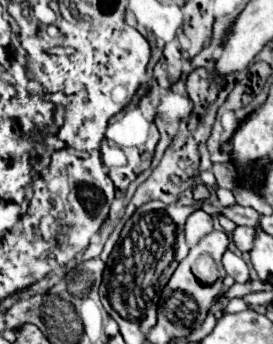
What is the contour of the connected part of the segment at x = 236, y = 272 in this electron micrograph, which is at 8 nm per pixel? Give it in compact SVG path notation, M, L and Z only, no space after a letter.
M228 250L228 252L224 254L224 258L222 258L222 264L224 264L226 272L228 272L236 282L250 282L248 266L246 266L246 262L244 262L240 256L236 256L236 254L232 254L232 252Z

